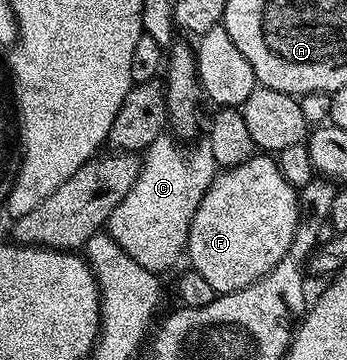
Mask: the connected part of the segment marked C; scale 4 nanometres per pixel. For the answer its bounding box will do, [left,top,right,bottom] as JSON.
[107,132,219,275]

